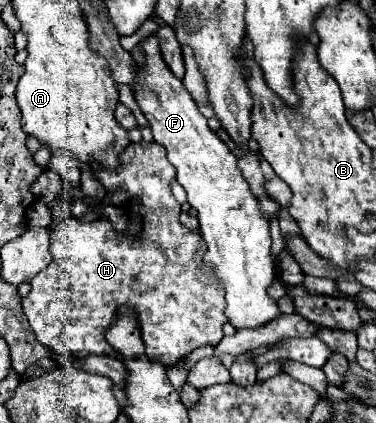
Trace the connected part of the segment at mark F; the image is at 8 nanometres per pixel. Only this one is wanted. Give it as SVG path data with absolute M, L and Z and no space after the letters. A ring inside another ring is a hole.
M156 36L146 38L142 46L146 52L146 68L138 70L136 86L132 86L134 96L152 128L154 142L166 148L168 160L176 168L176 180L188 194L188 204L198 212L200 232L208 246L202 260L214 264L214 276L226 290L224 312L230 324L236 330L260 328L282 316L278 302L268 296L268 286L276 278L276 260L270 250L270 220L240 174L236 156L216 132L208 128L208 120L200 114L182 80L178 80L162 60Z

